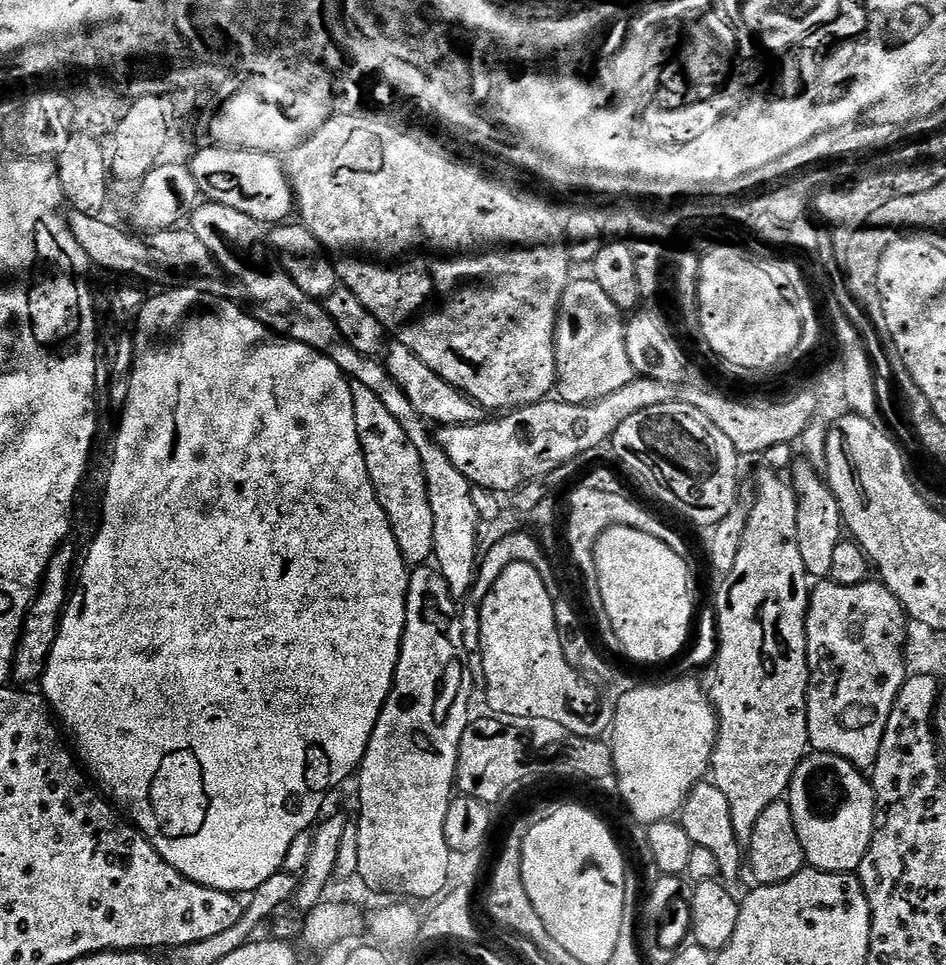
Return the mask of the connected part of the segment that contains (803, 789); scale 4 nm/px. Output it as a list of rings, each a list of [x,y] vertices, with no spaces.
[[[812,752],[805,756],[798,770],[794,770],[794,778],[788,787],[786,799],[790,814],[794,814],[794,826],[802,842],[805,861],[820,872],[855,873],[862,858],[866,858],[866,850],[870,846],[874,830],[876,799],[871,779],[846,758],[829,752]]]

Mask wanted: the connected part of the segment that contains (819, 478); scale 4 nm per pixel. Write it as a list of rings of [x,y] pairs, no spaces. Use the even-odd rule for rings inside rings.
[[[797,459],[790,469],[790,483],[798,502],[798,550],[802,554],[809,577],[831,577],[831,562],[834,546],[838,546],[845,535],[844,515],[840,513],[838,498],[832,492],[827,479],[811,459]]]

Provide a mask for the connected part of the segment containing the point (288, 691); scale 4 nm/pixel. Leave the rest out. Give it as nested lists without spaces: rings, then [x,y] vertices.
[[[190,287],[169,288],[161,293],[161,296],[152,296],[149,300],[147,297],[141,303],[140,311],[135,317],[137,320],[136,332],[134,331],[136,342],[134,374],[130,378],[130,398],[124,403],[122,409],[124,417],[121,418],[120,429],[116,432],[116,449],[112,452],[108,481],[104,484],[104,517],[100,520],[100,529],[97,530],[88,553],[85,556],[83,553],[82,563],[78,568],[78,583],[64,608],[64,615],[60,618],[60,630],[56,634],[56,641],[50,650],[48,667],[44,669],[42,677],[42,685],[44,684],[42,695],[48,701],[49,709],[62,725],[63,731],[67,735],[69,732],[76,739],[75,751],[83,767],[89,773],[92,771],[104,783],[103,791],[123,809],[127,819],[140,829],[142,835],[150,841],[154,850],[158,850],[164,861],[195,884],[233,894],[241,894],[240,892],[251,894],[255,888],[262,886],[262,882],[266,882],[266,878],[283,869],[286,850],[290,850],[290,842],[294,842],[298,834],[309,831],[321,819],[320,807],[323,806],[328,791],[338,787],[351,772],[353,775],[360,767],[360,759],[366,754],[370,734],[390,694],[392,679],[396,676],[396,663],[400,657],[400,643],[404,637],[406,622],[410,565],[402,558],[402,550],[398,550],[398,538],[394,538],[390,518],[386,510],[382,510],[382,502],[378,502],[374,482],[366,470],[366,458],[362,442],[358,438],[358,422],[354,422],[352,384],[349,377],[344,375],[344,371],[318,350],[277,336],[265,324],[260,323],[255,315],[248,313],[247,316],[232,298],[211,296]]]

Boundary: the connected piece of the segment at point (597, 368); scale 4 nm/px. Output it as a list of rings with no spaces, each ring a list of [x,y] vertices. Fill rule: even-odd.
[[[591,278],[573,279],[566,286],[560,299],[560,309],[556,311],[556,387],[559,399],[567,404],[592,404],[596,400],[614,394],[614,390],[622,390],[631,380],[636,379],[634,366],[630,366],[630,354],[626,354],[625,313],[614,302],[610,302],[606,290],[598,286]]]

